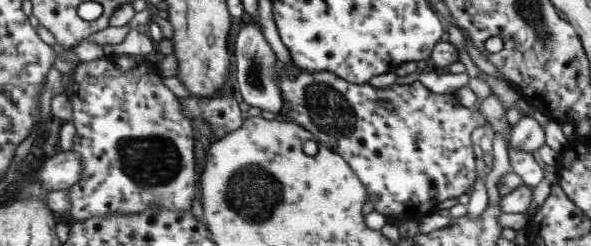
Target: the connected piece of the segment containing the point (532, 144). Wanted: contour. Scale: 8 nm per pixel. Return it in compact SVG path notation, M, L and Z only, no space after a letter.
M523 117L516 126L511 128L511 140L509 140L511 151L532 153L543 144L546 144L545 127L533 117Z

